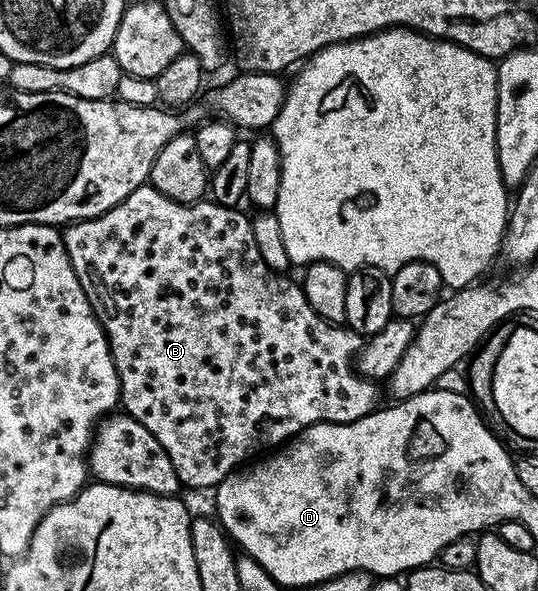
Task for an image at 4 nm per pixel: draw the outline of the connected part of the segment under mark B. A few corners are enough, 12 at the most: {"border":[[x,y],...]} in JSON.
{"border":[[146,182],[62,232],[185,489],[376,411],[251,219]]}

